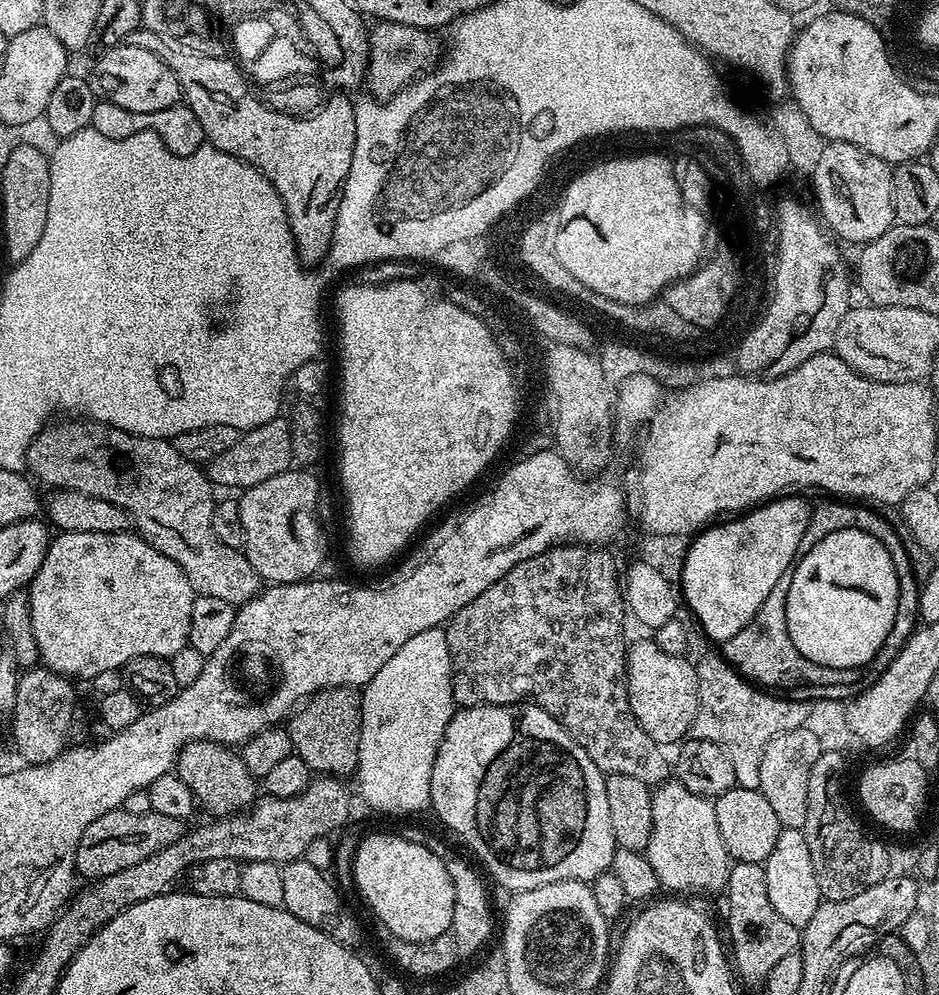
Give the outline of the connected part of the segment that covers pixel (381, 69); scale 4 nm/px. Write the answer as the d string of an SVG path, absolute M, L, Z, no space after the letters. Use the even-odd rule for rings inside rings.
M381 20L371 25L368 33L368 71L366 88L376 98L387 98L401 92L421 74L437 67L442 56L442 40L435 31L415 28L398 22Z

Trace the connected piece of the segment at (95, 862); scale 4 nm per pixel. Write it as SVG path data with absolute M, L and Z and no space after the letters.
M117 810L102 814L102 818L90 822L90 826L86 826L86 830L78 842L76 871L81 877L85 876L85 881L88 882L100 880L110 874L118 874L118 870L126 870L126 866L134 866L138 862L150 858L150 854L158 854L158 850L178 842L178 838L185 835L186 828L184 827L185 825L178 818L166 818L166 814L158 814L154 811L146 814L126 814L123 810Z

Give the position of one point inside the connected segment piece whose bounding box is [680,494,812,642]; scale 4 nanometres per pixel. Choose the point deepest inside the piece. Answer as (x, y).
(729, 569)

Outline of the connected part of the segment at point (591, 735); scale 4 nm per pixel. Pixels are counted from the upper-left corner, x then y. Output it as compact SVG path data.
M557 544L554 548L548 548L542 554L538 554L526 562L518 562L494 586L482 590L474 602L462 606L452 615L444 628L446 634L446 646L450 650L450 662L452 663L452 698L460 708L473 708L479 704L514 704L517 702L531 702L542 710L546 710L568 729L569 734L590 754L590 762L598 766L598 770L608 776L614 774L630 774L630 778L638 778L638 782L646 782L649 786L659 786L669 779L670 760L664 757L665 749L655 744L638 726L638 718L630 710L628 701L628 685L626 683L626 643L624 644L624 616L626 620L626 605L622 595L621 585L618 583L618 572L612 565L612 556L600 546L585 546L583 544Z

